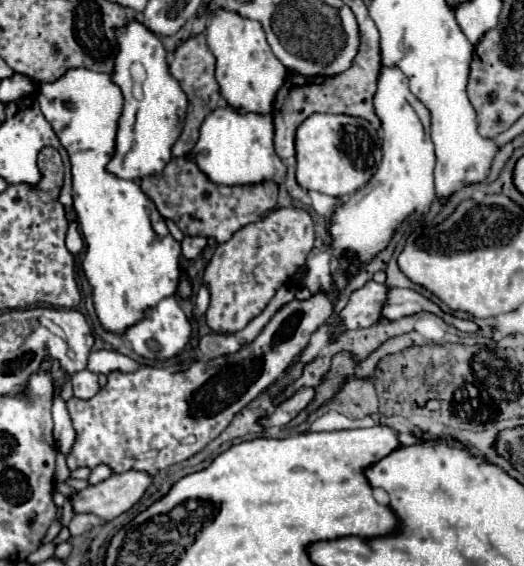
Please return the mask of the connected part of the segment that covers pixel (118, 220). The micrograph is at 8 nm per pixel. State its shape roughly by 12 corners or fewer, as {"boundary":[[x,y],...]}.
{"boundary":[[70,69],[36,101],[72,163],[82,269],[124,335],[176,293],[180,243],[106,173],[122,93]]}

